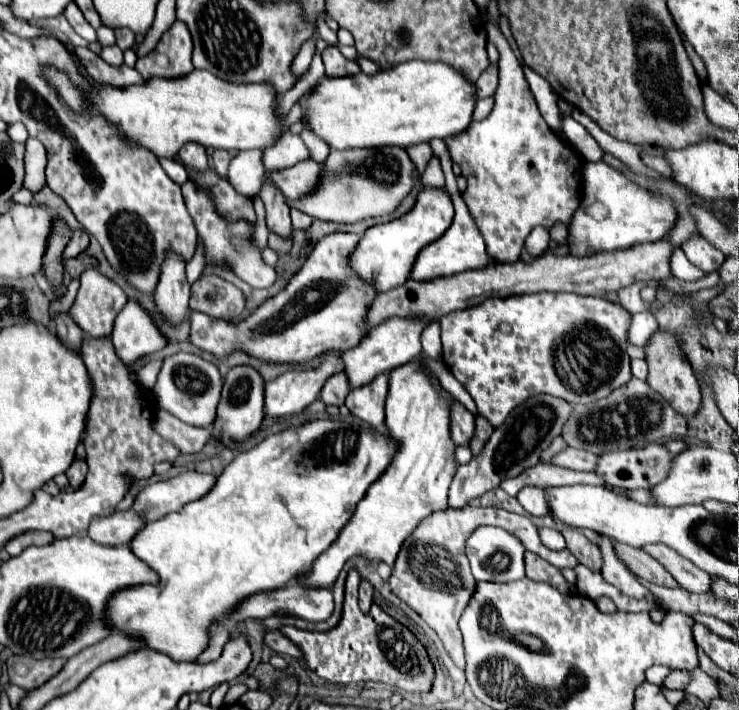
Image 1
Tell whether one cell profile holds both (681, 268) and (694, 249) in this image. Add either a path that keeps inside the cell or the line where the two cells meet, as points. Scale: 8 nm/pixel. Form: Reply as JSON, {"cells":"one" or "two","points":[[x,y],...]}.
{"cells":"two","points":[[681,245],[684,254],[687,256],[687,259],[690,260],[690,262],[694,264],[694,266],[700,268],[702,272],[706,273]]}

